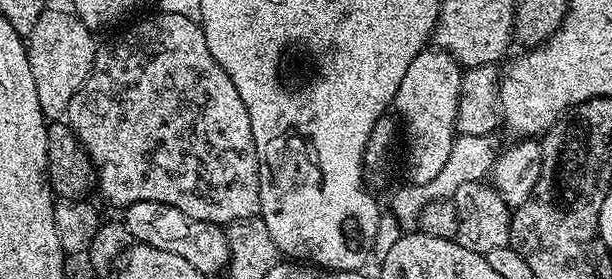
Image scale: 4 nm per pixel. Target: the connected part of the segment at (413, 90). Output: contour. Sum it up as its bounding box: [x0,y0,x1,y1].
[392,50,462,184]

